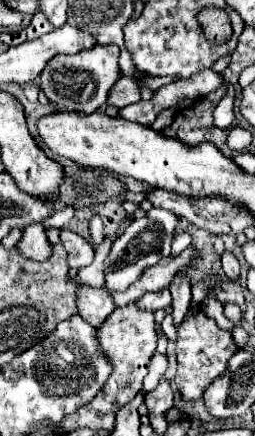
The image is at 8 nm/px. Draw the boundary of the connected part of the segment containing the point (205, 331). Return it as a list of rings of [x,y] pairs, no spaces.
[[[195,311],[191,317],[187,317],[181,323],[181,327],[177,329],[177,375],[175,375],[175,383],[179,383],[181,395],[187,401],[199,399],[203,395],[203,389],[225,371],[227,361],[235,351],[239,351],[239,347],[235,345],[231,331],[223,331],[221,327],[217,327],[217,323],[213,319],[207,319],[201,311]]]

